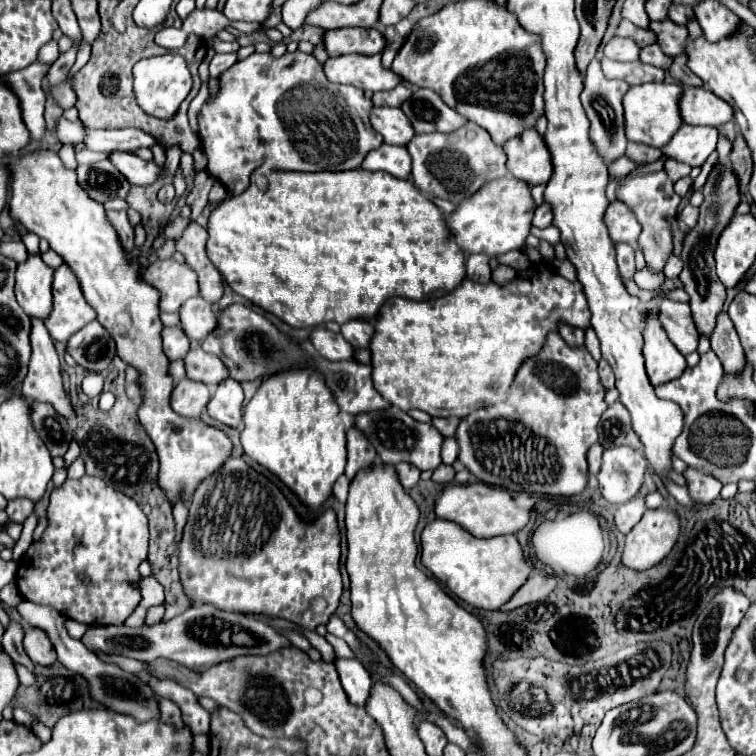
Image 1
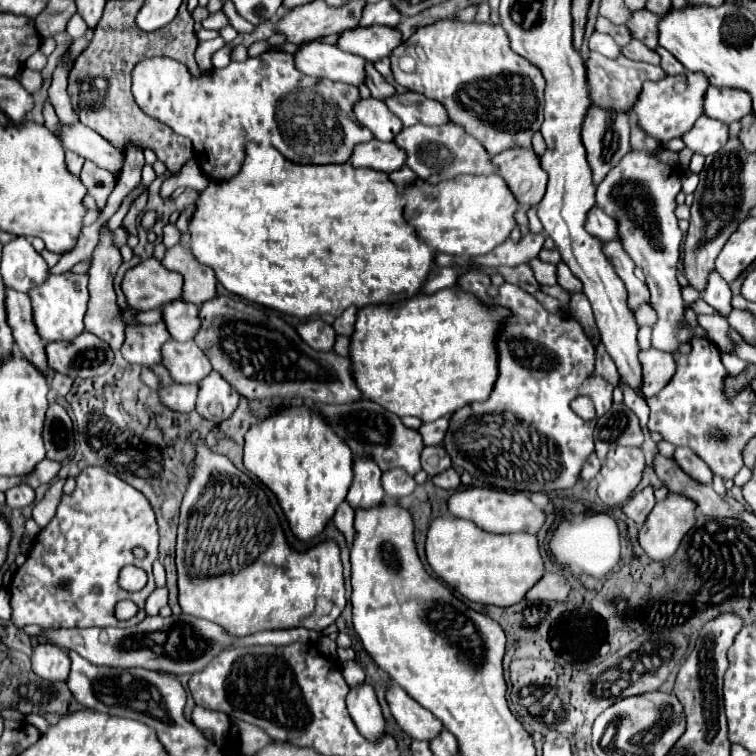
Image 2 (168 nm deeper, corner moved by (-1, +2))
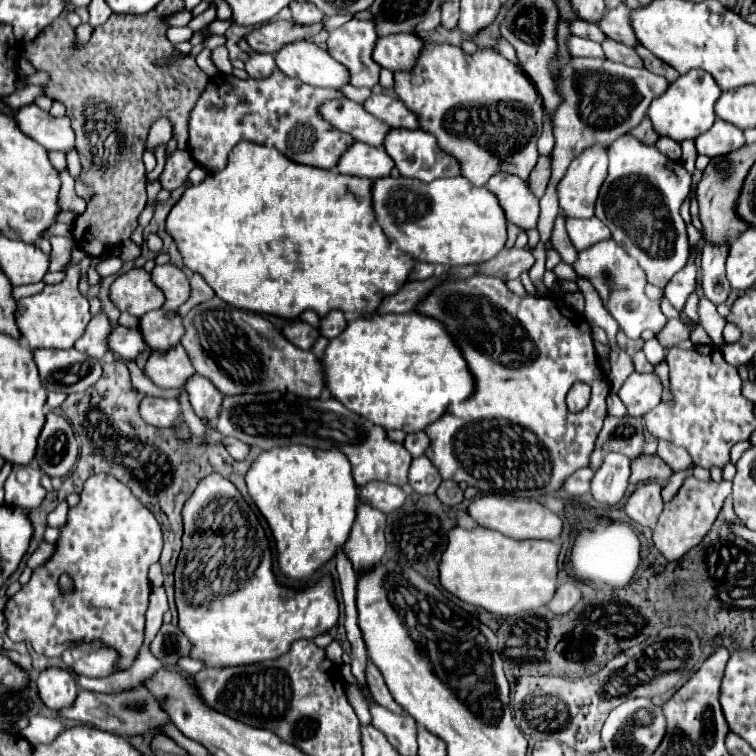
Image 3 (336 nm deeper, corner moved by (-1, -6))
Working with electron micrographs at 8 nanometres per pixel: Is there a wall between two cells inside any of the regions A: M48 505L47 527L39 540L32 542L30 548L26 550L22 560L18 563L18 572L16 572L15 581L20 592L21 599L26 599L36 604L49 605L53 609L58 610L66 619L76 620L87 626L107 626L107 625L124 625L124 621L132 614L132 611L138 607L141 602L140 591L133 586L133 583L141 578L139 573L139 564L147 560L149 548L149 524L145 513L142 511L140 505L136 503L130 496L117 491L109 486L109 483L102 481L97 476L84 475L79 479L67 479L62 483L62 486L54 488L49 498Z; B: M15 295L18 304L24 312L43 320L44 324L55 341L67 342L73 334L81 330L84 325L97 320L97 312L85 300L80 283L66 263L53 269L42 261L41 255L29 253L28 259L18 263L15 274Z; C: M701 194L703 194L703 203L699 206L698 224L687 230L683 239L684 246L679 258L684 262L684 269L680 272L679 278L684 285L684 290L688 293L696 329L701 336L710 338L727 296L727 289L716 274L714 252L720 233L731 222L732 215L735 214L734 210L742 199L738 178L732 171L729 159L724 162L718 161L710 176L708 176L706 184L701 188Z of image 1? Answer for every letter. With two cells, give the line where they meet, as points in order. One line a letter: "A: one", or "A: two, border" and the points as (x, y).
A: one
B: two, border (54, 269), (51, 284), (51, 311), (44, 320)
C: one

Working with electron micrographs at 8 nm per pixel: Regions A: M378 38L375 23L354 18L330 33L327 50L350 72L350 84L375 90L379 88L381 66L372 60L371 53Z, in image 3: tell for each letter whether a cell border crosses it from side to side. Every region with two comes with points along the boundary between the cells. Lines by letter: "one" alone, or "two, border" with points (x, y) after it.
A: one

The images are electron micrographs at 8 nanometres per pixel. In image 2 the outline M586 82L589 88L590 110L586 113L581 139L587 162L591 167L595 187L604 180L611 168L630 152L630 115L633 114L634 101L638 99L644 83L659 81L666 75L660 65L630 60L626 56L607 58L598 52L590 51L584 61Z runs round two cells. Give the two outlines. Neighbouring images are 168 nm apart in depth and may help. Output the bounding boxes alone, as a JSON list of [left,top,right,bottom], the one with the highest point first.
[[584,51,666,114],[581,107,630,187]]

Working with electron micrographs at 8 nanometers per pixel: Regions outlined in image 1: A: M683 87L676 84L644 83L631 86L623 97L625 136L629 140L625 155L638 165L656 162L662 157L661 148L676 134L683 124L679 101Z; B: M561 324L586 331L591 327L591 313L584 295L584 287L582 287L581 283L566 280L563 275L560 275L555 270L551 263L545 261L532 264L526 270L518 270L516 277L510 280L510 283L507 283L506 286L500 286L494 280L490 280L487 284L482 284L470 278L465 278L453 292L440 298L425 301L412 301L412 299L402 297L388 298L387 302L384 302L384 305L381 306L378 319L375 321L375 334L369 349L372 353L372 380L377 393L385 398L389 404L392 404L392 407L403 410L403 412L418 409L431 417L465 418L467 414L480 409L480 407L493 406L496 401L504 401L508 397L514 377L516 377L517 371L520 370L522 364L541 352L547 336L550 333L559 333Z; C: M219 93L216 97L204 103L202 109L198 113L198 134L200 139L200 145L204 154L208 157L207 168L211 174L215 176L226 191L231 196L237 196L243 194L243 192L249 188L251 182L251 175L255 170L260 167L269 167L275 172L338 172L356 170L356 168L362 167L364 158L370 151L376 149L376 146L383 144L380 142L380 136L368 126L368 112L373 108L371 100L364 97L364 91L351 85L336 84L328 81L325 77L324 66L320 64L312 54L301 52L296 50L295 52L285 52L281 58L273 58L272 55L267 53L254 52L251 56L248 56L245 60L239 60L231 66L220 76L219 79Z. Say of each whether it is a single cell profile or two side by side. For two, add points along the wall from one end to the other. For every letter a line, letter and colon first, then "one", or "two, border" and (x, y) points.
A: two, border (628, 141), (636, 141), (660, 149)
B: one
C: one

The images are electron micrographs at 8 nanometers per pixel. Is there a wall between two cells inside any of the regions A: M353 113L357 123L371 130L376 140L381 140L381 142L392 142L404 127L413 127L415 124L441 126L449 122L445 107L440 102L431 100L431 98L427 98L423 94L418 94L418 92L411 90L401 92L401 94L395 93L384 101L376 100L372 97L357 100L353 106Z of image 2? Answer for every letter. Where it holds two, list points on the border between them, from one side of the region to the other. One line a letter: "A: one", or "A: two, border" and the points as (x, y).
A: two, border (384, 101), (385, 105), (400, 120), (403, 127)

